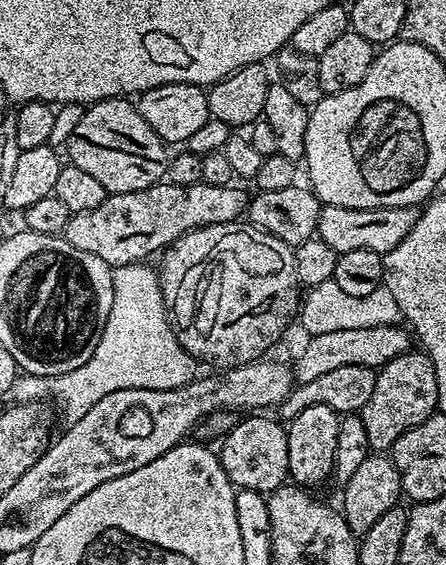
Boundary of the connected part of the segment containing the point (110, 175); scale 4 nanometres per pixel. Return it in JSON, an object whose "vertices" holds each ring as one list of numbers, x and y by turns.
{"vertices":[[108,97,87,106,78,127,74,127,68,139,66,151,71,165,98,179,109,195,142,191,151,185,161,184,170,160,169,146,157,135,154,127,142,119,135,104,124,97]]}

